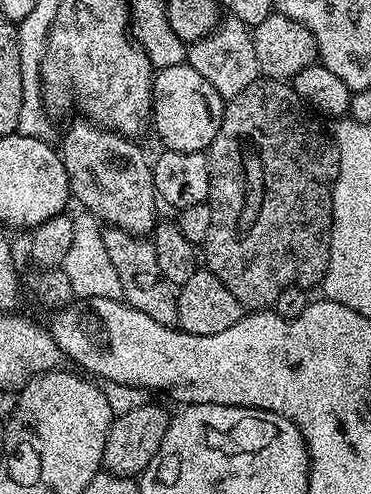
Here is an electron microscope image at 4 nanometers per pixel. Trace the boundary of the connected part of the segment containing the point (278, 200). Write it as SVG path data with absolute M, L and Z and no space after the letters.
M260 79L254 81L249 87L245 87L245 91L241 91L241 95L230 98L224 104L221 127L211 146L205 150L209 163L209 179L211 180L209 204L213 223L209 223L209 235L203 240L201 257L202 260L203 257L207 260L204 261L206 269L213 275L217 275L217 279L221 279L221 283L225 283L225 287L229 287L229 291L233 291L233 295L237 295L244 310L266 310L268 307L274 306L271 304L290 285L296 285L299 289L307 289L310 285L318 286L322 282L323 276L327 274L327 264L331 254L331 212L333 211L331 190L335 188L335 180L339 174L339 150L336 149L335 142L329 136L328 130L326 133L319 126L318 120L320 121L320 118L304 105L302 99L295 94L294 88L287 81Z

